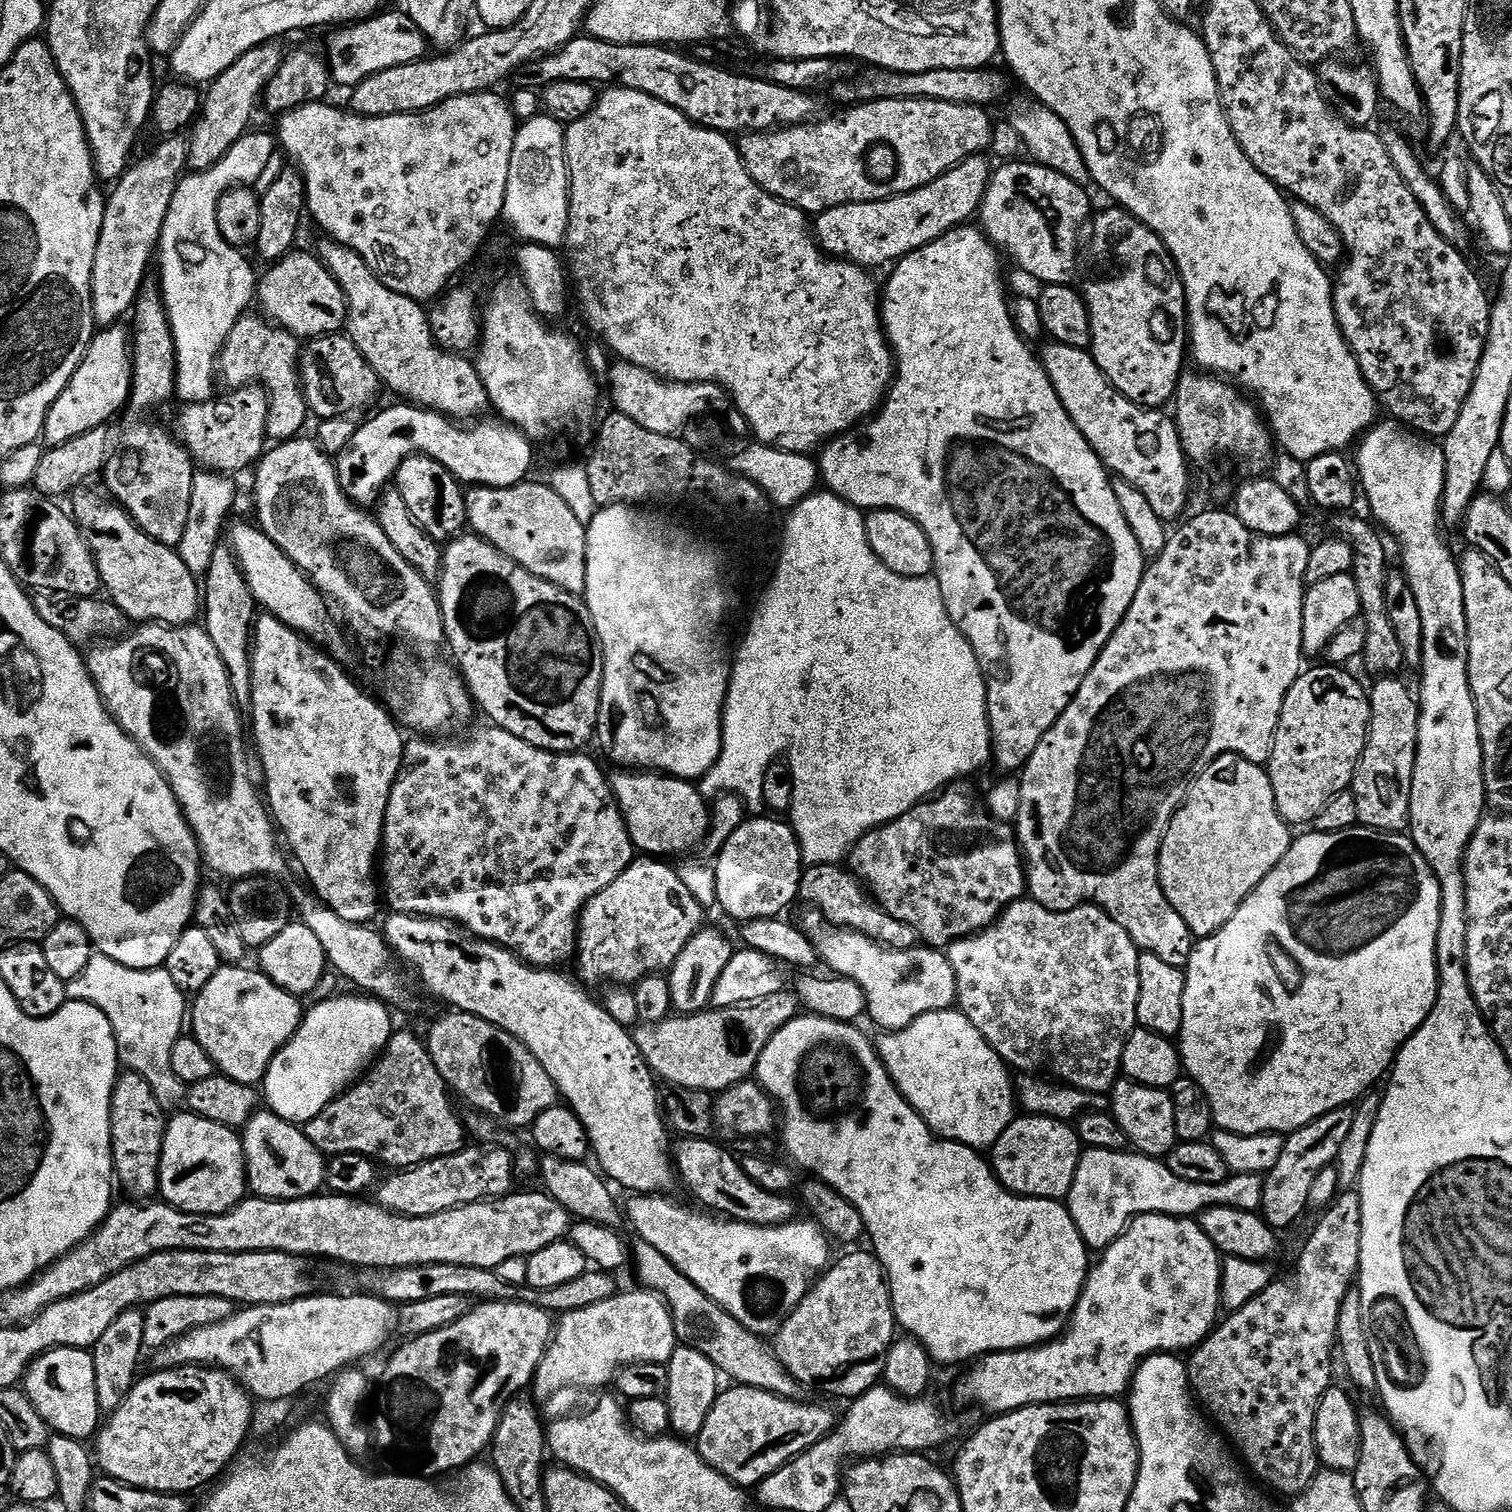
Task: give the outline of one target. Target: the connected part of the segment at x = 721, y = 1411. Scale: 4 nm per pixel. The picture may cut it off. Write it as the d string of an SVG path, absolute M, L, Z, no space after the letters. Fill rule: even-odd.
M729 1387L716 1397L710 1416L696 1437L696 1449L708 1465L745 1490L785 1468L795 1456L813 1448L837 1427L838 1416L820 1404L788 1401L762 1389Z

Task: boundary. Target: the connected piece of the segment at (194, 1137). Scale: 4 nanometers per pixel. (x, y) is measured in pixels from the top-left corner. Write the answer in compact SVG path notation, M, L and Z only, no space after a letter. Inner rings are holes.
M180 1110L167 1121L164 1130L164 1145L160 1159L159 1195L163 1203L171 1204L190 1214L222 1214L235 1208L245 1199L249 1191L248 1174L244 1162L244 1145L241 1137L233 1129L218 1122L210 1122L201 1116L195 1116L191 1110Z

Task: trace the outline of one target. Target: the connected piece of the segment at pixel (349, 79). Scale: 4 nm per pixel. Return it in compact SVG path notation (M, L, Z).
M381 11L371 18L337 27L333 31L336 33L328 40L326 59L333 81L337 85L355 86L382 70L406 66L416 60L425 59L427 52L424 51L430 48L430 41L418 26L418 22L414 22L414 18L408 15L407 11L388 11Z

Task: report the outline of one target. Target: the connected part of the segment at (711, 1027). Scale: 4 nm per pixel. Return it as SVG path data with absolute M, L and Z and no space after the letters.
M794 990L772 994L756 1004L703 1010L691 1014L676 1014L659 1022L644 1022L635 1029L636 1045L642 1058L661 1081L678 1088L702 1090L719 1094L734 1085L745 1083L759 1064L765 1046L801 1011L801 1002Z

